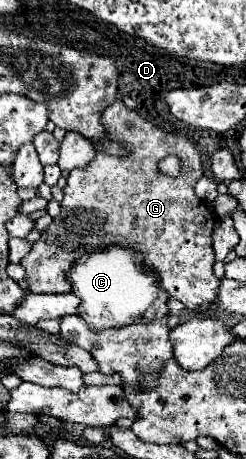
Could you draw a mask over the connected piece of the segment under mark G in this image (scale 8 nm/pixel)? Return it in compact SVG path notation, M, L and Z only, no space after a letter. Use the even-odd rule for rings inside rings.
M121 101L107 107L103 113L103 123L107 127L107 135L123 143L131 155L129 157L113 157L103 151L103 147L95 145L95 161L91 161L85 169L73 169L67 177L67 185L63 187L63 201L61 201L61 215L53 219L53 223L43 231L41 239L33 243L29 255L21 259L25 269L25 281L31 293L69 293L71 285L65 273L71 269L71 263L87 253L105 249L109 245L123 245L133 247L143 253L145 265L159 271L161 287L169 293L169 297L181 301L191 313L205 313L209 315L209 307L217 301L217 289L221 279L213 275L213 243L211 233L215 225L215 213L209 209L205 201L201 201L193 187L203 177L201 157L195 145L179 135L165 133L163 129L145 121L137 111L127 109ZM175 155L181 161L181 171L177 177L169 177L157 169L157 163L167 157Z

